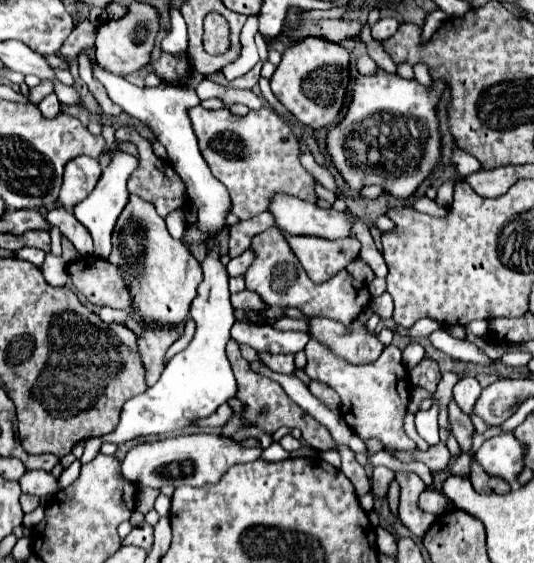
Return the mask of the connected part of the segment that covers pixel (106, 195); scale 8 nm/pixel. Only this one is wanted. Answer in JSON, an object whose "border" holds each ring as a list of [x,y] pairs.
{"border":[[[116,152],[112,154],[110,158],[110,164],[104,168],[104,174],[102,178],[98,180],[94,192],[82,200],[80,204],[74,206],[74,214],[76,218],[90,230],[92,238],[94,238],[94,256],[106,260],[108,254],[110,254],[110,238],[112,238],[112,230],[114,230],[114,224],[120,216],[120,212],[124,210],[126,202],[128,202],[128,192],[126,192],[126,180],[130,176],[130,172],[134,172],[136,168],[136,158],[132,154],[124,154],[124,152]]]}

